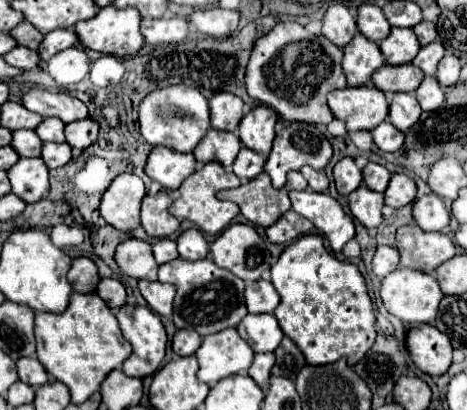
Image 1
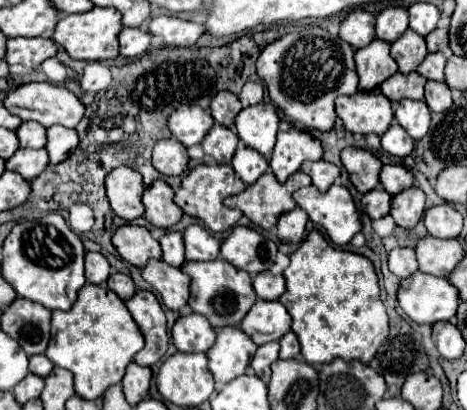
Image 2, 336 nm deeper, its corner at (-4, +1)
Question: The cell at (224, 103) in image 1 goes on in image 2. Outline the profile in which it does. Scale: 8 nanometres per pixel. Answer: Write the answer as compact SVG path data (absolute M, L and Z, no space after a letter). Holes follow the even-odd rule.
M220 91L220 93L212 99L210 109L212 109L212 117L214 117L220 125L232 129L232 127L234 127L234 119L236 119L236 115L240 113L242 105L240 105L240 99L238 99L234 93L230 93L230 91Z

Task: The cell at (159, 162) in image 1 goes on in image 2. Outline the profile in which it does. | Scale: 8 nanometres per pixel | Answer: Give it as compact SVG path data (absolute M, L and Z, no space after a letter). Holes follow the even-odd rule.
M162 139L154 145L154 155L152 155L152 165L164 173L164 175L180 175L186 169L188 163L188 153L180 141L172 139Z

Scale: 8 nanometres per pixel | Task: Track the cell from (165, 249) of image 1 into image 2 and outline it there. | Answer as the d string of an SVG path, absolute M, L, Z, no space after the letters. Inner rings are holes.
M168 231L160 237L160 245L164 251L164 261L180 267L184 263L184 243L182 243L182 233L176 231Z

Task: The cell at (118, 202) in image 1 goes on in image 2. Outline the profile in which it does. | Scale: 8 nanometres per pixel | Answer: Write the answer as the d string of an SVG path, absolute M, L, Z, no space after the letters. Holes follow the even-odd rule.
M116 167L106 175L106 193L110 207L124 221L144 215L142 175L130 167Z

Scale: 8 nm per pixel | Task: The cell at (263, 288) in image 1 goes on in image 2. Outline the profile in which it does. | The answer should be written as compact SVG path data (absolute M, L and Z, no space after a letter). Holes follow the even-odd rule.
M264 271L264 273L258 273L254 277L254 291L260 299L278 299L284 291L286 291L286 281L284 281L284 275L274 275L270 271Z

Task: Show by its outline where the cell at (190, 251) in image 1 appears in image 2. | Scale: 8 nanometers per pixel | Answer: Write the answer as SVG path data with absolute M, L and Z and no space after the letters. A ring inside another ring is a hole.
M194 223L184 231L186 261L212 261L220 253L220 241L214 239L202 225Z

